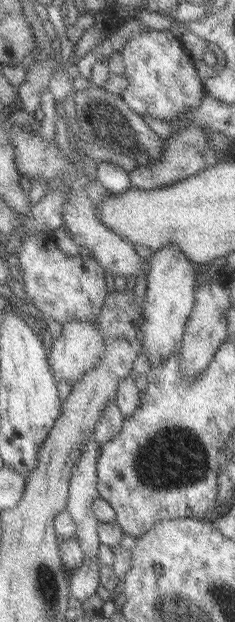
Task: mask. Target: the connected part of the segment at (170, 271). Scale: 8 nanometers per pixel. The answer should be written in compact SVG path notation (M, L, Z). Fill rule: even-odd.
M173 246L154 251L150 261L146 298L141 307L141 340L151 367L158 367L174 353L179 353L183 333L194 305L196 266Z

